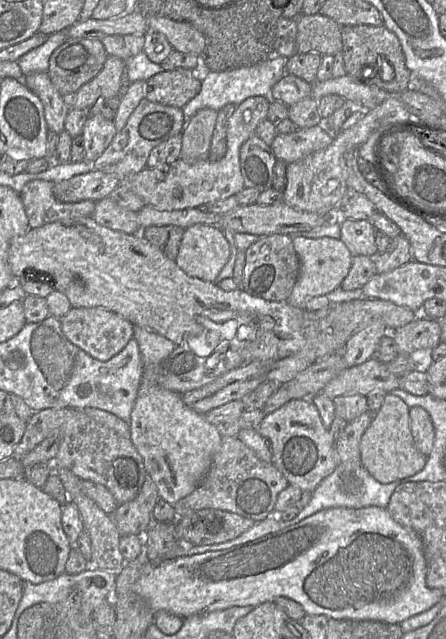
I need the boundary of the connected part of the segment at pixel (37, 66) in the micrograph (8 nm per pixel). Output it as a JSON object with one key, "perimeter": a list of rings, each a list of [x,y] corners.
{"perimeter":[[[68,28],[48,35],[46,41],[39,47],[30,50],[21,56],[17,63],[23,76],[32,73],[48,72],[51,54],[61,46],[67,39]]]}

